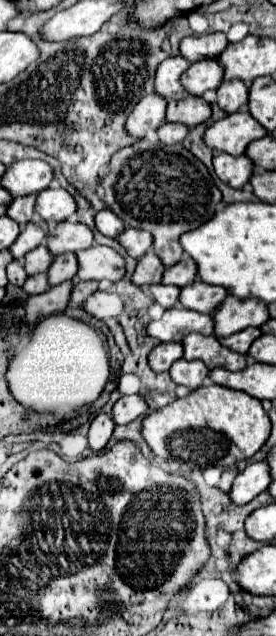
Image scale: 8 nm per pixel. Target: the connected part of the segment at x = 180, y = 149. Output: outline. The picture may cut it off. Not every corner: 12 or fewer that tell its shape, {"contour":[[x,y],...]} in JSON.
{"contour":[[145,138],[113,154],[107,208],[153,234],[173,266],[181,234],[221,192],[183,144]]}

